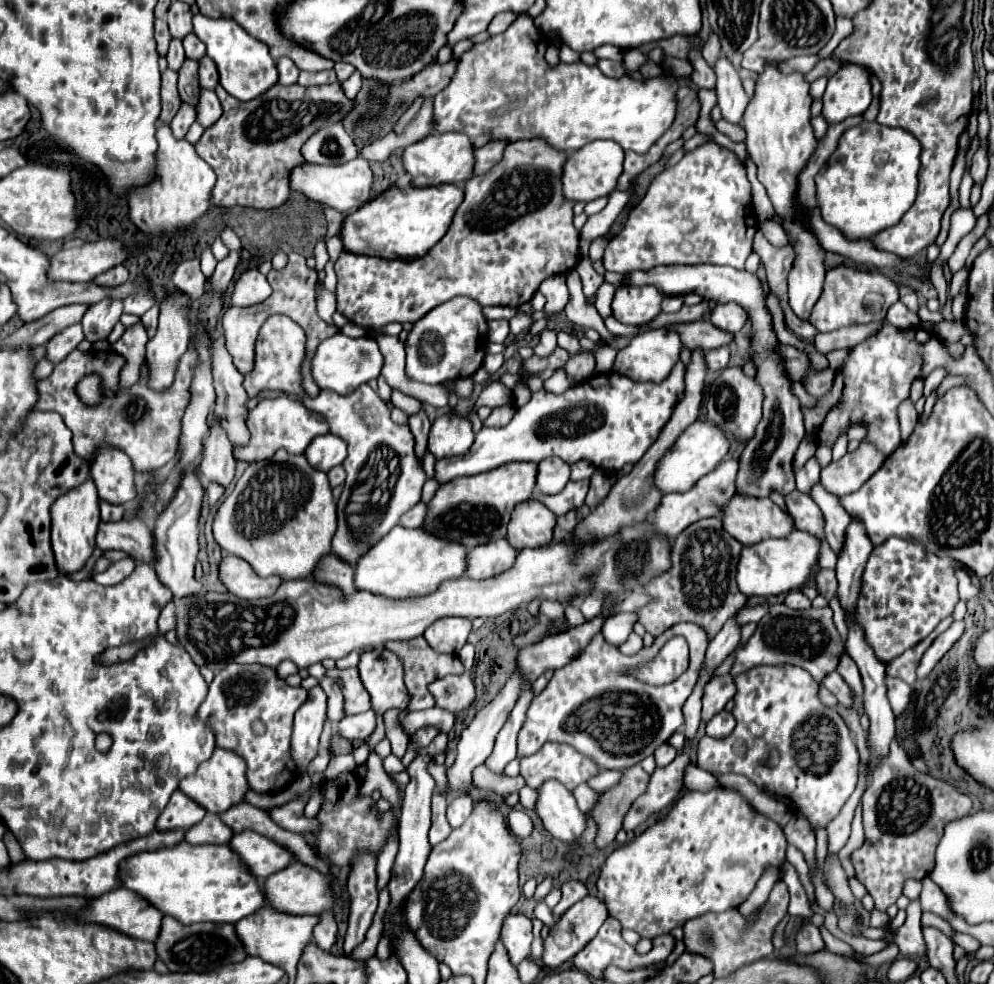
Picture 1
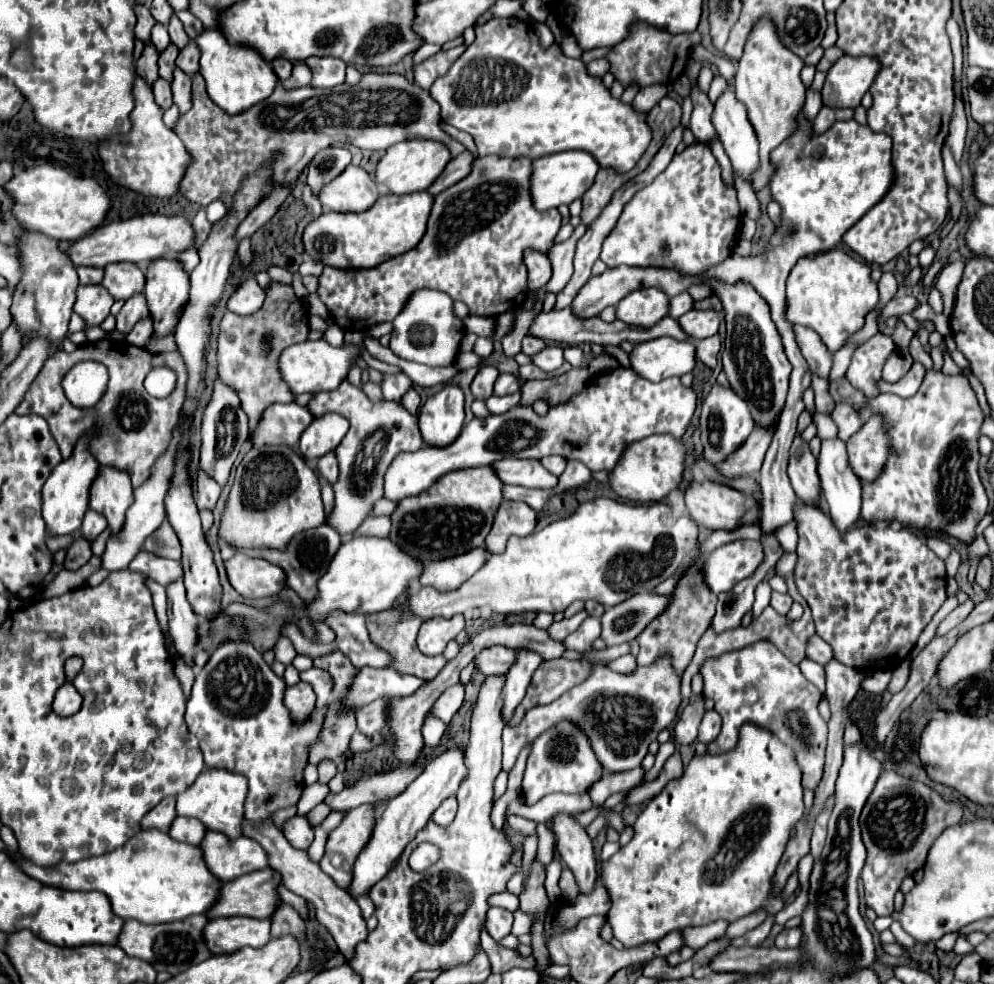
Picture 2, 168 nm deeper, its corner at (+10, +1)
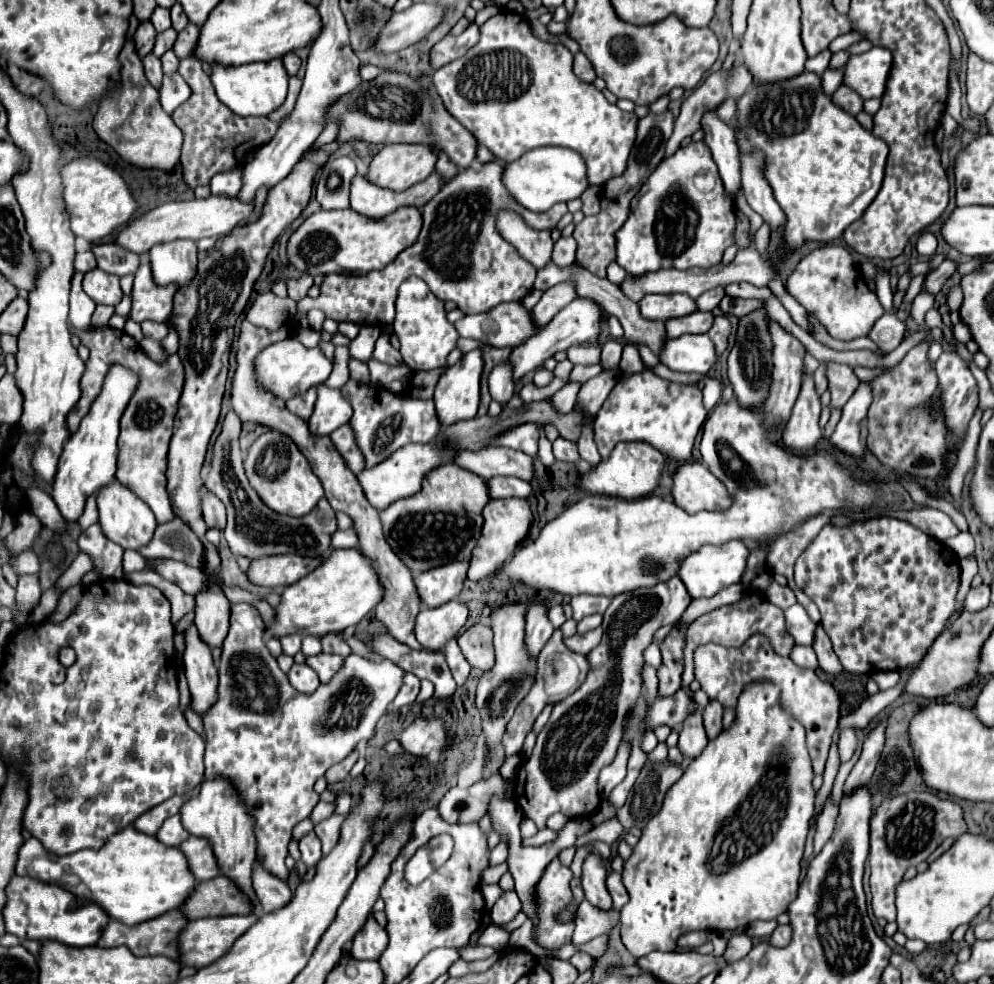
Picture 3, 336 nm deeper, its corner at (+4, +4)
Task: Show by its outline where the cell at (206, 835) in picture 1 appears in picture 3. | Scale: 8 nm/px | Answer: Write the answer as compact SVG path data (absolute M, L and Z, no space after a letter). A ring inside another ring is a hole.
M174 815L174 817L168 817L164 823L162 823L162 829L158 829L156 833L156 839L168 847L178 847L182 841L186 841L190 835L188 831L182 827L180 823L180 817Z

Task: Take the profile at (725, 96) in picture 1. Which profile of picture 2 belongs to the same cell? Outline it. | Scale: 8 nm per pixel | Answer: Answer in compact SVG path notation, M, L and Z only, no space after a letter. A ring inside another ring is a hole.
M726 86L718 96L712 112L712 124L724 144L732 168L750 182L752 170L758 168L758 140L746 118L746 108L736 100L732 86Z

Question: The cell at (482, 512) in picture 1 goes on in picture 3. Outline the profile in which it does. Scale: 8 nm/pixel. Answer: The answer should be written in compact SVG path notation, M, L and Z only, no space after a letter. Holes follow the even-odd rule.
M454 463L432 469L422 481L422 489L414 497L404 497L380 511L382 531L388 545L398 553L402 563L414 573L424 573L438 565L470 559L480 539L482 507L490 501L486 481L468 473Z

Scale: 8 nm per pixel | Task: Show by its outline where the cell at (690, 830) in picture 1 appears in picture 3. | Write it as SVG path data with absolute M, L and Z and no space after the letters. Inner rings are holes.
M756 681L742 689L734 723L710 741L668 789L660 813L648 821L632 857L624 863L622 879L630 901L620 911L620 933L626 949L634 957L644 957L652 951L676 951L676 941L684 933L738 929L752 921L776 919L786 913L798 893L804 841L814 815L816 791L812 789L812 779L806 729L786 709L780 709L778 689L768 681ZM724 819L730 819L730 831L722 837L724 845L714 851Z

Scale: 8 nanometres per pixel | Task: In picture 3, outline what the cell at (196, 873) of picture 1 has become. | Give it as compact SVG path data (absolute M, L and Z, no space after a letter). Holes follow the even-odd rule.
M134 827L114 833L100 849L82 849L64 857L46 851L38 839L30 837L18 853L16 873L20 877L28 875L36 881L60 885L74 895L74 907L96 903L110 919L122 921L124 925L138 925L170 909L180 909L198 885L194 875L186 869L186 859L180 849L166 847L156 837L142 835ZM62 873L72 873L80 881L76 885L66 885Z

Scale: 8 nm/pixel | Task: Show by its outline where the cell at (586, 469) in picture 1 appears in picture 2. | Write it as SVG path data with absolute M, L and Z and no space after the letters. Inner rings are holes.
M550 456L550 458L542 458L540 460L544 464L544 468L548 472L552 472L554 476L562 476L564 474L564 466L566 466L566 460L560 458L560 456Z

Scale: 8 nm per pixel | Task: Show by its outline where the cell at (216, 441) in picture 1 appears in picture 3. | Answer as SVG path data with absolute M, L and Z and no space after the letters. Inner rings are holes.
M206 491L204 497L202 497L202 517L204 517L204 523L208 525L208 529L216 527L216 529L224 531L224 527L226 527L226 509L224 509L222 501L210 491Z

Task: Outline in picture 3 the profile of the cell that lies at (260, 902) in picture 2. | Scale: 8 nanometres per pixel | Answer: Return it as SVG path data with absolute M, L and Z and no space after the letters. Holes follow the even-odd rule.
M224 875L210 881L198 883L194 893L186 899L182 907L188 921L218 915L248 915L252 911L250 901L240 893L240 889Z

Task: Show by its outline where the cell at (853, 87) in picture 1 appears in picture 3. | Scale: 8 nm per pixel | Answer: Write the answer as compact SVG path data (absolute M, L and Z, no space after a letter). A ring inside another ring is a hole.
M872 47L862 55L852 55L846 65L844 83L862 99L882 97L892 69L892 53L884 47Z

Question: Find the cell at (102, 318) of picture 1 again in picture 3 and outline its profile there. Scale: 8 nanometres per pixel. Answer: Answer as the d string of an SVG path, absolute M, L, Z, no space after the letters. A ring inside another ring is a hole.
M90 269L90 273L84 275L84 291L94 303L104 303L104 305L118 305L122 299L122 289L120 289L120 277L106 275L102 269Z

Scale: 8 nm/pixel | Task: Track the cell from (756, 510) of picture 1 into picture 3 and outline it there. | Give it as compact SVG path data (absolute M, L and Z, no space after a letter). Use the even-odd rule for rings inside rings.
M692 461L676 469L670 495L674 503L688 513L698 513L704 509L722 511L732 503L722 481L718 481L706 465Z

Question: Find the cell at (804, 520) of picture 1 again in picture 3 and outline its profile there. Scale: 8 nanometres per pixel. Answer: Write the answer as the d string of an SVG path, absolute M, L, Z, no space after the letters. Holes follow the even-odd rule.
M894 517L870 519L850 527L834 527L828 523L796 561L794 579L818 605L824 631L848 673L872 675L876 671L900 671L906 665L918 663L938 633L946 629L948 619L964 611L964 603L956 599L960 589L958 555L912 523Z

